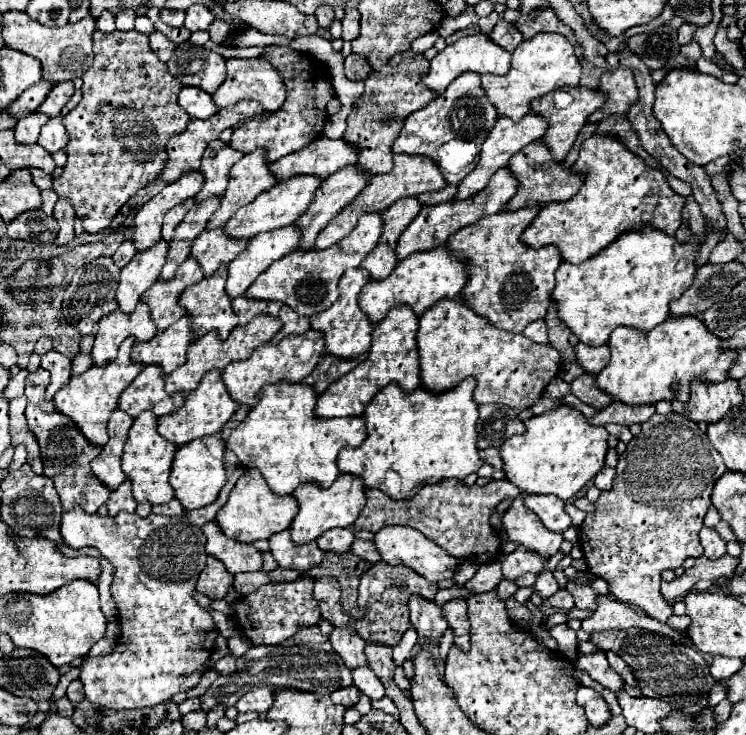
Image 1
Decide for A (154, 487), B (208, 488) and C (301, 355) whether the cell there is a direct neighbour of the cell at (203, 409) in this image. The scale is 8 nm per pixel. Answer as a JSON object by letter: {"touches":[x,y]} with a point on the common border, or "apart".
{"A":{"touches":[164,436]},"B":{"touches":[198,438]},"C":{"touches":[227,389]}}

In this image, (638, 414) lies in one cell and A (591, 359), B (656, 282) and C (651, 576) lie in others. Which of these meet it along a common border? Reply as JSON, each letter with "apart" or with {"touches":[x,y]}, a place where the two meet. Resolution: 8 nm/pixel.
{"A":"apart","B":"apart","C":{"touches":[648,418]}}

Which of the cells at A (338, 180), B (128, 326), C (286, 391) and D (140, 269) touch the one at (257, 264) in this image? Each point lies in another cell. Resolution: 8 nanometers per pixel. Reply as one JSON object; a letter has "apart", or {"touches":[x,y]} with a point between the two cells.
{"A":{"touches":[301,232]},"B":"apart","C":"apart","D":"apart"}

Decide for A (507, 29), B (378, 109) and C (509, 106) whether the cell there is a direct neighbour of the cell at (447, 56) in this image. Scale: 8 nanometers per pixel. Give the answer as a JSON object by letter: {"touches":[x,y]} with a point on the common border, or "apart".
{"A":{"touches":[499,44]},"B":{"touches":[425,83]},"C":{"touches":[500,74]}}

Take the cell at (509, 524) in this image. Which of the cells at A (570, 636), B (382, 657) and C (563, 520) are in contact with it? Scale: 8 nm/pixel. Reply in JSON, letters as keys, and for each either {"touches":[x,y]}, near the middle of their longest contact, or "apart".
{"A":"apart","B":"apart","C":{"touches":[538,516]}}

